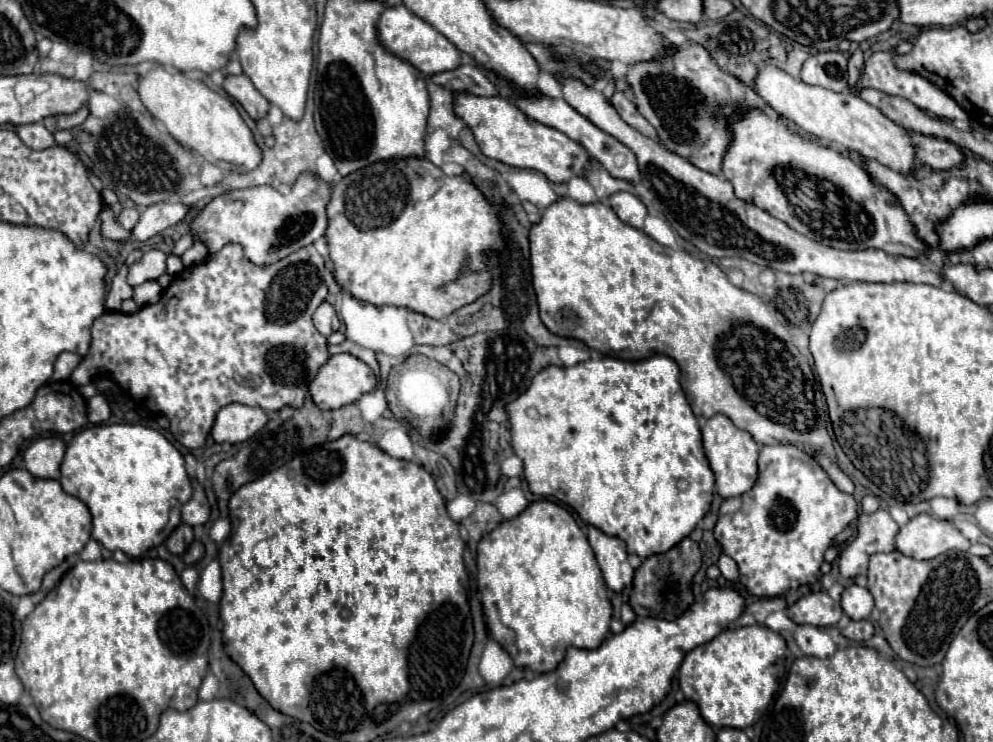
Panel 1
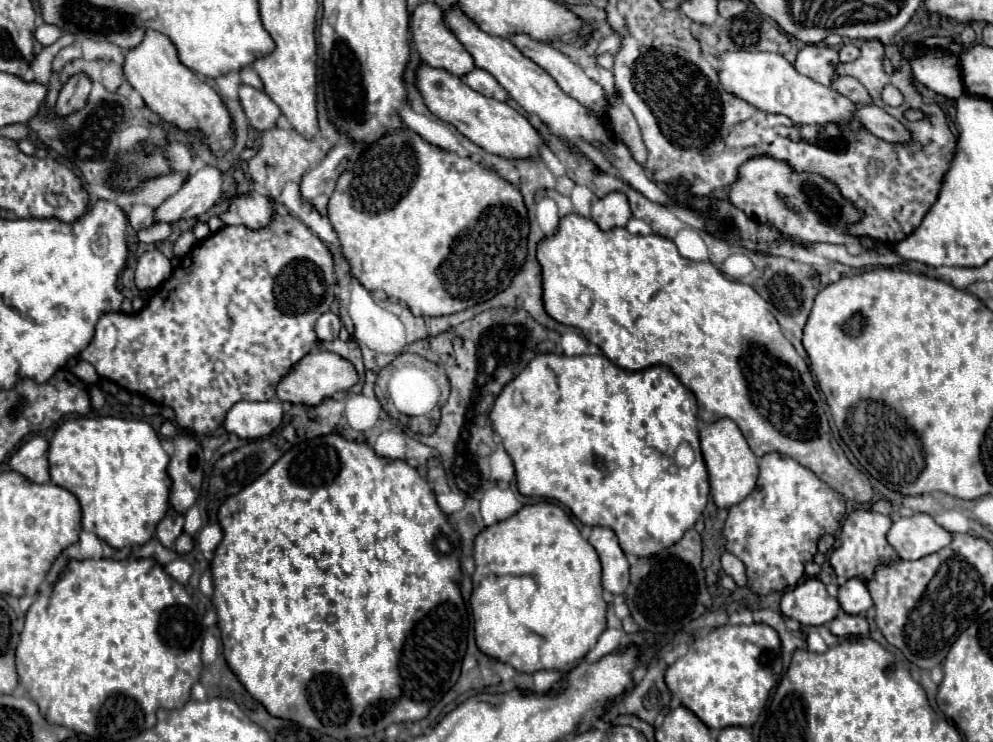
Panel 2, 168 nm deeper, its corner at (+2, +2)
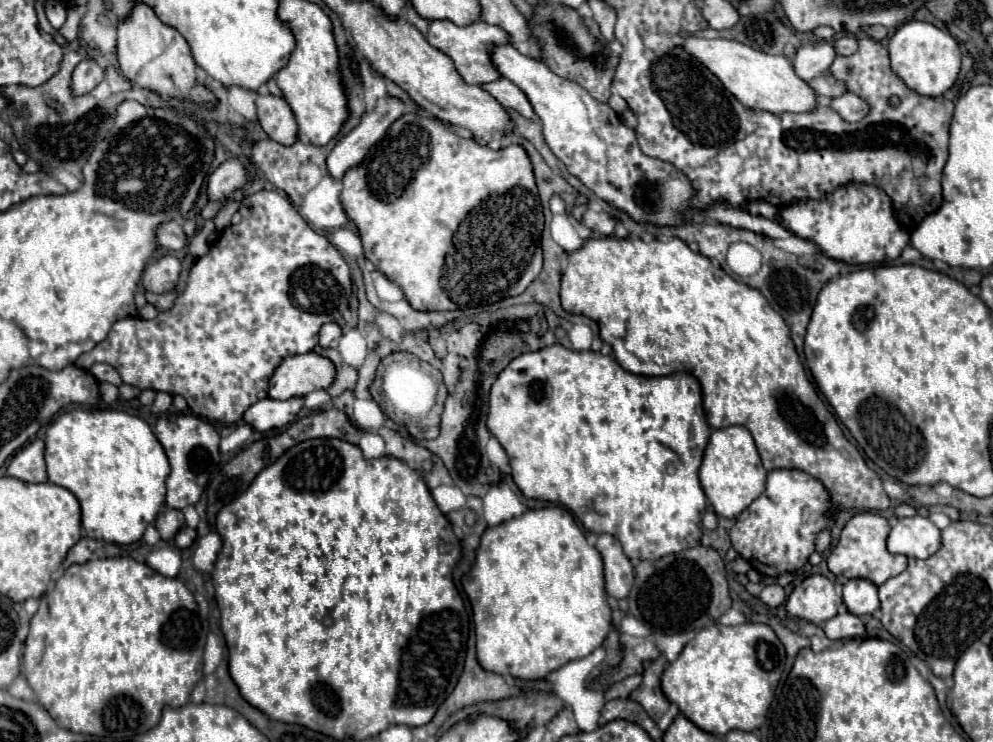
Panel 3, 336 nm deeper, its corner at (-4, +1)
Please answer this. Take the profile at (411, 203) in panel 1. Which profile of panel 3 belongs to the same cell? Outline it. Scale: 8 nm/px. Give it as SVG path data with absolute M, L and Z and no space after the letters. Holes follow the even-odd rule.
M406 112L388 128L386 136L370 148L366 158L358 166L350 168L344 174L342 184L344 184L344 188L340 194L340 202L342 202L342 208L344 208L346 216L350 218L350 222L358 228L364 256L374 264L374 268L380 274L384 274L388 280L396 282L402 288L406 300L410 302L410 306L414 310L434 312L434 310L464 310L464 308L488 306L488 304L500 302L508 296L522 294L536 280L536 276L542 270L540 238L542 238L544 214L542 214L542 204L540 204L534 174L532 174L532 164L530 164L524 148L520 148L520 146L508 146L504 150L490 150L486 146L478 146L474 140L460 138L458 134L450 132L442 122L438 122L434 116L430 116L426 112L422 112L422 114Z

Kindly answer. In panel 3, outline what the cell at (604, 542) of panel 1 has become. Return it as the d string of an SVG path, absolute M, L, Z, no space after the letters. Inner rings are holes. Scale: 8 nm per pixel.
M600 534L596 542L596 550L602 554L604 560L606 592L618 600L626 598L634 584L634 568L628 556L622 552L622 546L614 536Z

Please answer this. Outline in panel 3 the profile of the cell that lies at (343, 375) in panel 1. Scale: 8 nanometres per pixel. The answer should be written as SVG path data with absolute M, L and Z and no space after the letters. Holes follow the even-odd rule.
M316 352L288 356L270 378L268 396L274 400L300 398L314 390L326 390L328 386L332 386L334 378L336 366L332 364L332 360Z

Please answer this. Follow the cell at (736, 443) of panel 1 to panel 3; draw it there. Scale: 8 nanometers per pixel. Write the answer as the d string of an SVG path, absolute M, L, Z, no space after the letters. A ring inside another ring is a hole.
M728 426L712 432L704 452L704 462L700 466L700 484L708 500L712 502L716 514L726 518L736 518L764 492L766 470L760 462L760 454L754 446L754 438L746 428Z

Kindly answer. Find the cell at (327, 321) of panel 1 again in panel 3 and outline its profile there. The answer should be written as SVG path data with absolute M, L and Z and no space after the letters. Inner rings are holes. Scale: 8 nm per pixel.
M328 322L320 328L320 346L338 348L340 336L342 336L342 328L336 322Z

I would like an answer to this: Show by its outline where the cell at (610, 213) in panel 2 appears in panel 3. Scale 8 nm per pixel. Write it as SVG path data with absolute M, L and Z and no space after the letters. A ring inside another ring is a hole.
M586 210L584 212L584 218L582 222L594 232L594 234L600 234L600 236L610 236L614 234L614 228L618 224L616 218L612 218L608 212L596 212L596 210Z

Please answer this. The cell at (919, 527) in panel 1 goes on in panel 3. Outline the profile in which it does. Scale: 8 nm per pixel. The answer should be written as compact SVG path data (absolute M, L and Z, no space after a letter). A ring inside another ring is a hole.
M926 516L900 518L892 522L888 534L888 550L892 554L904 554L908 558L930 558L942 548L940 530Z

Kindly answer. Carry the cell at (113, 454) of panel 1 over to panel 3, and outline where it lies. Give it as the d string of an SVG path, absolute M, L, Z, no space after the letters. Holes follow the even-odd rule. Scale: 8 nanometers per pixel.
M70 410L56 418L46 430L46 468L52 484L70 490L78 498L84 534L112 544L132 544L144 536L146 526L156 520L164 504L164 482L170 472L166 452L162 452L152 428L142 418L120 410Z

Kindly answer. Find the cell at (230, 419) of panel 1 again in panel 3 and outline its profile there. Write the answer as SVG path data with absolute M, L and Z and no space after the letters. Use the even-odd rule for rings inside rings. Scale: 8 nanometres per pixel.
M264 398L252 404L244 412L244 422L252 426L256 432L268 432L272 428L282 428L294 422L300 408L302 408L302 398L290 398L284 402L274 398Z

